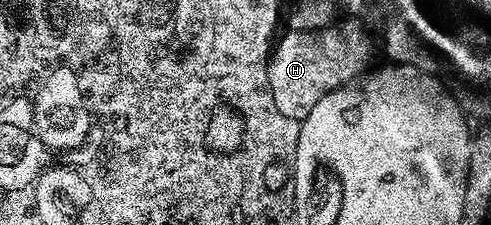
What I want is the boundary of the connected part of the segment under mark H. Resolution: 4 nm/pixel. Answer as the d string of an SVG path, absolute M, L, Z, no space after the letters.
M336 20L330 26L318 30L292 30L274 43L267 63L269 88L273 92L273 104L281 116L301 120L313 112L317 100L329 92L350 86L372 69L371 57L375 46L371 34L355 20Z

